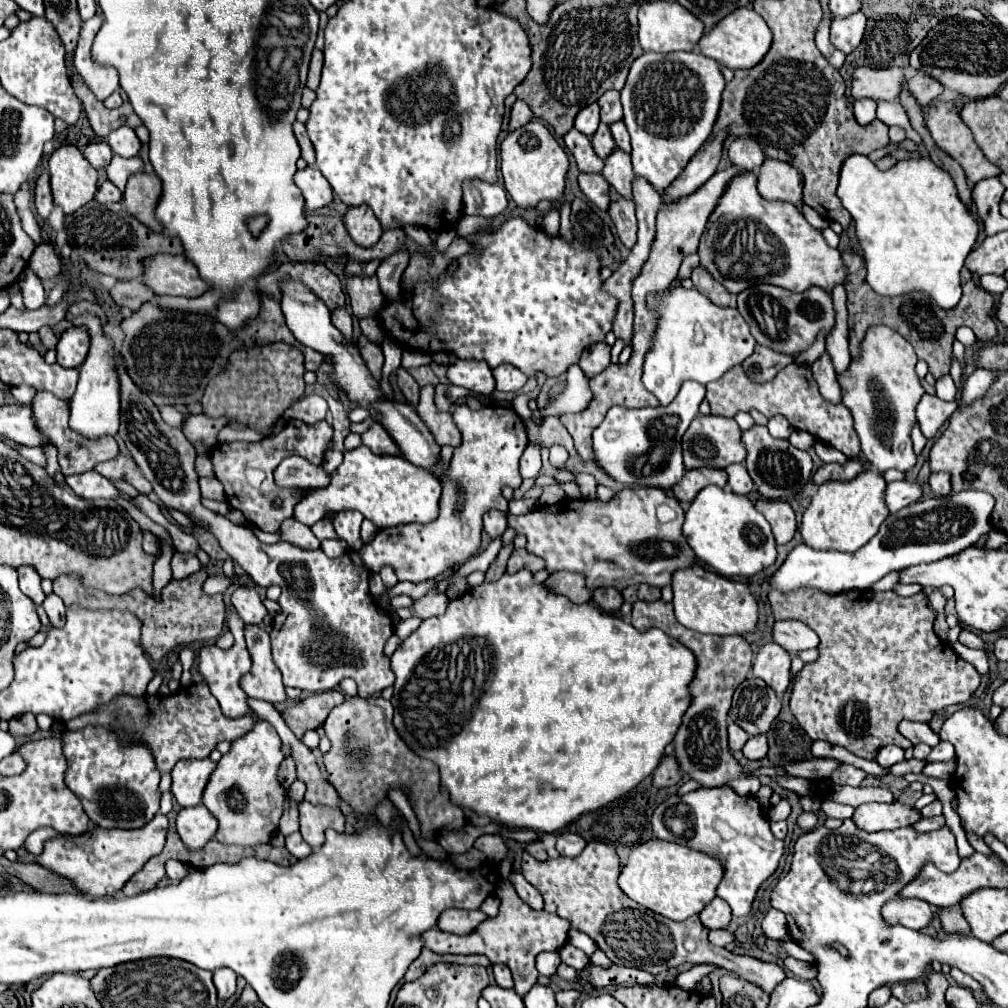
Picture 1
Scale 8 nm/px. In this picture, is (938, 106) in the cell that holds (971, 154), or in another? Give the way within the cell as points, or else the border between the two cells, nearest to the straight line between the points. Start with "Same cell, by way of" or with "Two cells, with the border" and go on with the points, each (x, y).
Same cell, by way of (955, 133)

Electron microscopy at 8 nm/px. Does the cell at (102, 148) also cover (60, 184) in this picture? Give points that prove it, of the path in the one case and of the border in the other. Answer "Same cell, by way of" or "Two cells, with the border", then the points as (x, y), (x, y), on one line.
Two cells, with the border (82, 149), (83, 155), (87, 158), (87, 161), (89, 161), (89, 163), (97, 170)

